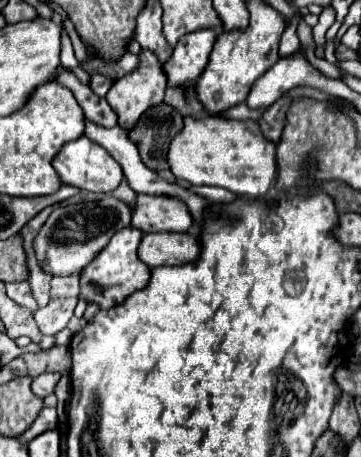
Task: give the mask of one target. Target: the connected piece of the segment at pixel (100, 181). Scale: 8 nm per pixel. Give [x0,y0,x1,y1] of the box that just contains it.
[53,136,123,192]

